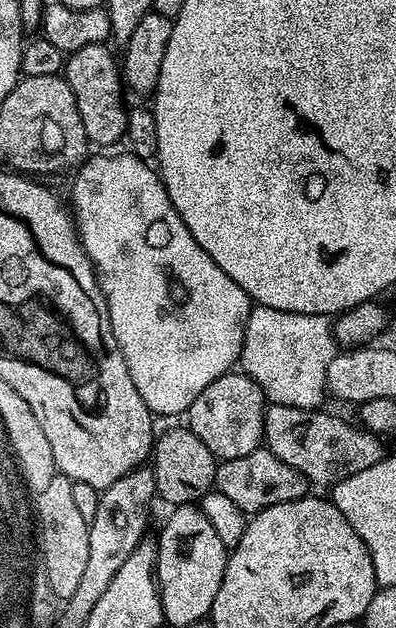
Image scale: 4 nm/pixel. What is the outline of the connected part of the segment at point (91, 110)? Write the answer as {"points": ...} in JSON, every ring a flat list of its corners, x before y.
{"points":[[107,44,81,46,81,50,70,53,65,60,65,79,69,90,73,90,73,98,77,98,77,114,81,114,81,126,85,126,85,134,92,145,115,144,124,139,127,134,128,109,123,108,123,92,125,85,121,75,121,64,110,52]]}

